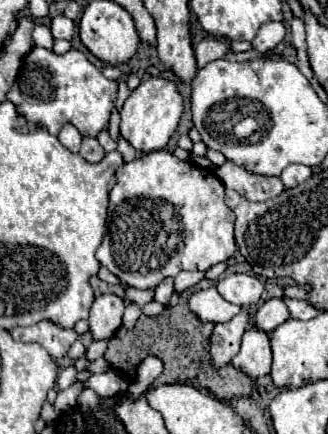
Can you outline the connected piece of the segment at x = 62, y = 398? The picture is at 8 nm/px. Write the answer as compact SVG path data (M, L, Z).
M79 372L79 374L77 374L77 382L75 382L71 388L67 388L67 390L63 390L63 392L57 394L57 400L55 400L55 404L53 404L53 408L55 408L57 414L67 412L67 410L71 410L71 408L77 406L77 396L79 396L81 390L83 390L83 384L81 384L81 382L83 382L85 378L89 378L89 376L91 376L89 372Z

